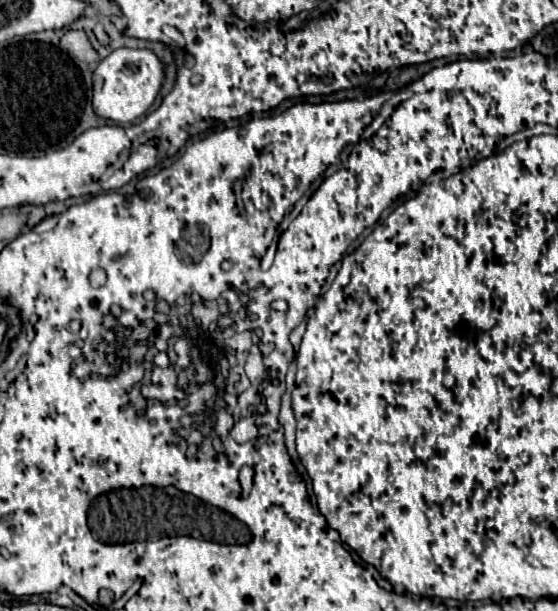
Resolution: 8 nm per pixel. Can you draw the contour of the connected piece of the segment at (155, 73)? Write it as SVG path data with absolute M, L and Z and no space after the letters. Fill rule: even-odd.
M117 48L113 50L93 74L93 108L101 118L115 122L133 122L143 116L155 102L165 80L165 64L147 48Z

